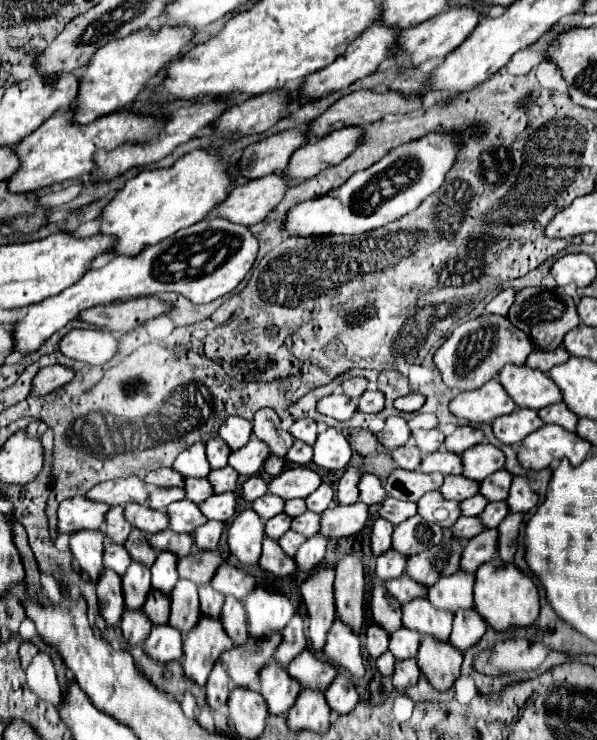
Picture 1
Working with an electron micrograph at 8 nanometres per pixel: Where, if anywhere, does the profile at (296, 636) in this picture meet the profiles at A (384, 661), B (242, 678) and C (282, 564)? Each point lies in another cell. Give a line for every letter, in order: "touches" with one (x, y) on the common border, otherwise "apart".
A: apart
B: touches (277, 646)
C: apart

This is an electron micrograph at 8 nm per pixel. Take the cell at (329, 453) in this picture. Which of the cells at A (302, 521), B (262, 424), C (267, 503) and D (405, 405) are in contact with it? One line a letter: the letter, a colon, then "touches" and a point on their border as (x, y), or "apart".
A: apart
B: apart
C: apart
D: apart

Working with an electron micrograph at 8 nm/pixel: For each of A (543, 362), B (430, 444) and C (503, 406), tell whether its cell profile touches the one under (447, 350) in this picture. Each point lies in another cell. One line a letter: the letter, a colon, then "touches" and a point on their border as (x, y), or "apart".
A: touches (528, 355)
B: apart
C: touches (475, 389)

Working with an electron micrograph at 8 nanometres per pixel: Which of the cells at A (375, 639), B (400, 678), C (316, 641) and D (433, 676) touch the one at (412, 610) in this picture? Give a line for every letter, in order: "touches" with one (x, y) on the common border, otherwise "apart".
A: apart
B: apart
C: apart
D: touches (433, 638)

